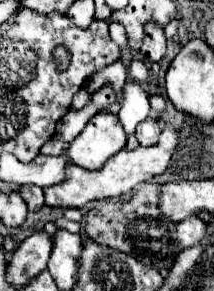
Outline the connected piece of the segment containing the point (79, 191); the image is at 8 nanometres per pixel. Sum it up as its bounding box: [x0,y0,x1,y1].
[45,125,179,209]

